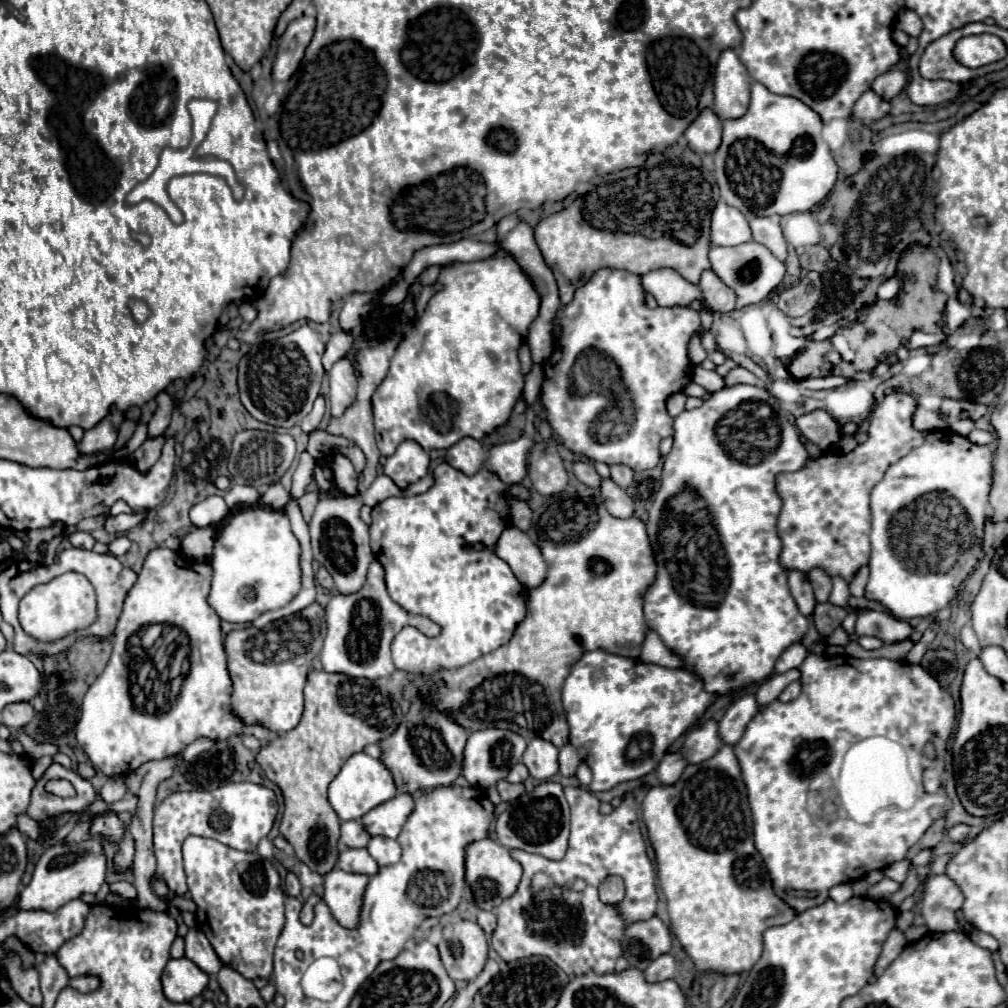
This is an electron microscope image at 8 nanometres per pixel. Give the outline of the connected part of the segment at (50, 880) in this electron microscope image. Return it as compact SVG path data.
M99 836L83 840L79 844L69 844L69 846L55 844L47 848L39 858L31 884L21 890L19 908L27 908L27 910L41 908L51 912L61 908L69 900L79 898L85 892L97 894L101 884L105 882L105 872L107 872L107 856L103 850L103 840Z

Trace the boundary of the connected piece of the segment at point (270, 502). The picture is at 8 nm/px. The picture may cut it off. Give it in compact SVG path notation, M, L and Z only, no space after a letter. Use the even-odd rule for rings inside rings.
M271 484L269 490L261 498L261 504L263 506L285 506L287 500L289 500L289 492L285 492L281 484Z

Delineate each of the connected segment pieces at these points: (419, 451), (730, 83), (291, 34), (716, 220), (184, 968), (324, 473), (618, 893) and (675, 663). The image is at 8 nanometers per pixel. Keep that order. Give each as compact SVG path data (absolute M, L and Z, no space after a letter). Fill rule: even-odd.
M405 440L395 454L387 458L385 474L399 488L407 488L429 474L429 454L415 440Z
M727 48L721 52L715 66L715 104L713 112L721 118L739 118L749 106L749 74L737 52Z
M301 16L287 26L283 36L279 38L277 56L271 70L273 82L287 82L293 76L305 54L307 44L313 38L313 30L315 30L315 18L307 16Z
M719 200L711 214L711 246L737 246L749 240L751 228L747 218L737 208Z
M171 958L163 970L163 994L171 1002L191 1002L207 986L209 976L187 958Z
M317 468L317 470L315 470L315 482L319 484L321 490L327 492L327 490L333 486L333 482L331 482L331 470L327 470L327 468Z
M609 876L599 888L599 896L605 904L621 902L623 900L623 880L619 876Z
M649 630L647 638L643 642L643 650L641 650L641 662L647 664L657 664L657 666L665 666L665 668L681 668L683 660L679 656L675 656L663 642L661 638Z

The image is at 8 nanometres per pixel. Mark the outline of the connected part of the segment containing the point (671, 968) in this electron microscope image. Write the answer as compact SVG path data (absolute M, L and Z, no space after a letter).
M663 954L649 964L649 968L645 970L645 980L647 982L669 980L669 978L673 978L673 974L675 974L675 962L669 954Z

